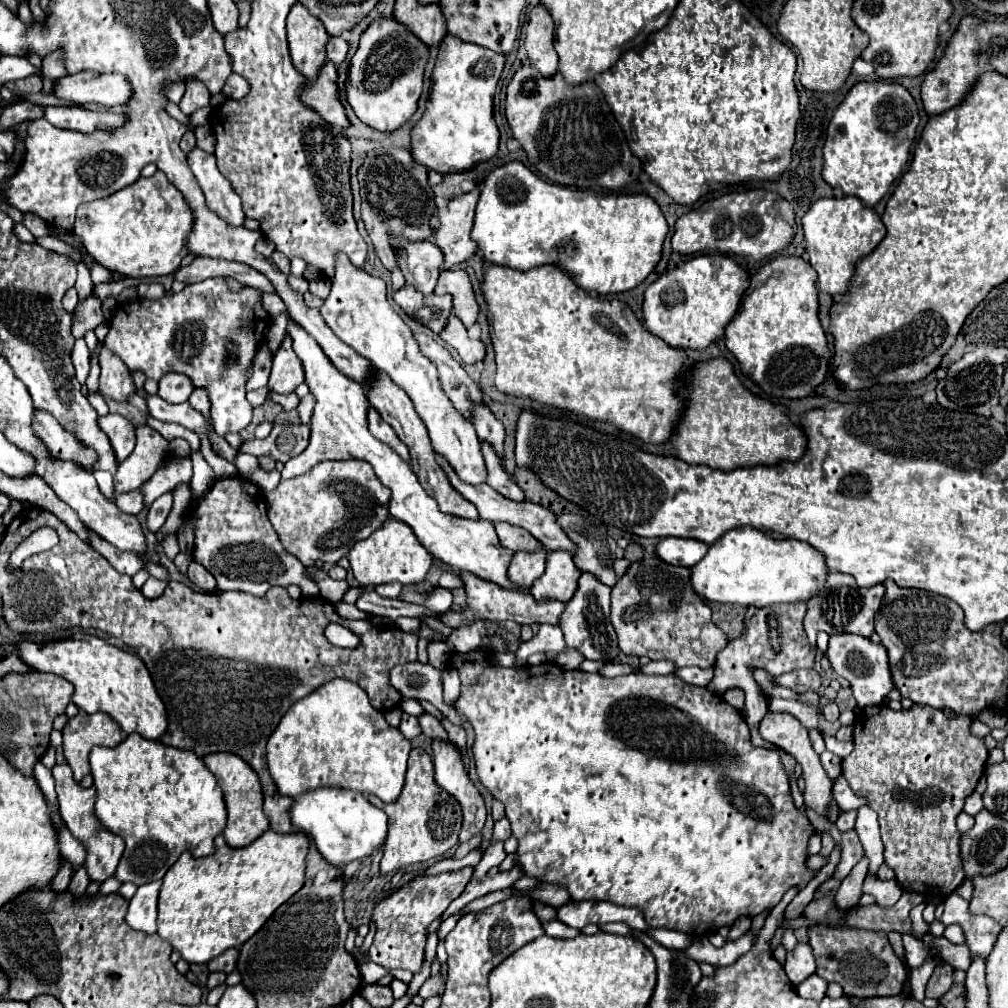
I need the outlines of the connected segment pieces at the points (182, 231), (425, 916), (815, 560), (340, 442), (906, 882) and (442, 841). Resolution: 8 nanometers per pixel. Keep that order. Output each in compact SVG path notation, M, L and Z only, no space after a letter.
M156 171L152 177L140 177L110 197L82 203L74 233L98 265L126 277L156 277L174 273L180 267L192 221L194 217L184 197L168 183L162 171Z
M464 867L452 873L418 877L398 887L390 895L386 895L372 911L372 923L376 925L376 935L370 947L370 959L378 965L398 965L400 969L416 973L422 965L428 925L436 917L440 917L448 909L448 905L464 891L472 873L474 873L472 867Z
M754 527L730 529L710 547L694 539L666 537L658 541L656 555L664 563L690 567L690 583L694 593L716 603L768 607L776 603L808 601L824 587L828 577L824 555L814 547L796 539L772 539Z
M290 321L288 323L288 335L294 341L294 351L302 361L304 377L310 393L316 399L312 421L310 421L310 445L296 457L288 459L282 469L282 477L298 477L306 471L310 471L318 461L348 461L348 459L362 459L372 465L376 477L392 491L388 513L410 525L418 541L440 561L450 565L456 571L470 571L480 579L492 581L508 591L528 592L524 587L510 583L506 571L512 559L512 551L506 551L506 547L500 545L498 535L494 531L494 525L490 521L470 521L460 519L454 515L446 515L438 509L438 503L422 489L416 473L410 469L408 463L400 459L396 451L392 451L386 443L370 435L368 423L366 423L366 411L370 409L370 403L364 395L364 387L354 383L354 379L346 379L322 353L322 347L316 343L312 335L306 333L304 327Z
M878 705L878 707L866 707L860 709L854 721L854 751L842 759L842 775L846 777L846 781L850 783L852 791L856 795L862 795L868 799L868 805L878 813L878 821L880 821L880 833L882 833L882 841L884 841L884 861L886 865L896 873L896 881L900 883L900 887L904 891L914 891L920 893L924 897L932 897L932 895L950 895L950 893L930 893L930 891L956 891L958 885L962 885L962 881L966 879L964 869L962 869L962 859L960 859L960 831L956 829L956 817L964 807L964 799L968 795L972 795L972 791L978 785L978 779L984 773L986 767L986 759L988 759L988 749L984 745L984 739L976 737L970 733L970 725L972 719L968 715L956 715L956 717L946 717L942 709L934 709L934 707L926 707L926 705L912 705L910 709L900 709L900 711L892 711L888 705Z
M420 747L410 751L406 783L400 797L394 803L382 803L378 797L370 795L368 801L388 815L388 837L384 843L384 857L380 861L382 873L436 859L458 843L458 833L462 825L460 803L436 785L432 757Z

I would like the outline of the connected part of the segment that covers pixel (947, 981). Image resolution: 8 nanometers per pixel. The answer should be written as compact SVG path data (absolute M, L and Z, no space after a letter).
M940 961L926 985L926 997L932 997L932 999L940 999L950 987L952 987L952 967L944 961Z

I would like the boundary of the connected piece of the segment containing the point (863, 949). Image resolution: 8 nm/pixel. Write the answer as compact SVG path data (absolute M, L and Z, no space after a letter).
M810 927L810 947L816 957L816 975L828 983L838 983L844 995L868 999L900 995L906 981L906 967L894 955L884 931L864 931L852 927Z

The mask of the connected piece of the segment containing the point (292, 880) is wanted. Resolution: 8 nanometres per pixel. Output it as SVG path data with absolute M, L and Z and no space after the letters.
M272 829L262 833L248 847L230 847L224 837L216 837L216 853L196 859L190 853L182 853L162 879L158 897L158 935L166 939L188 963L208 963L230 947L242 947L268 919L286 903L302 885L310 841L304 833L274 833Z

